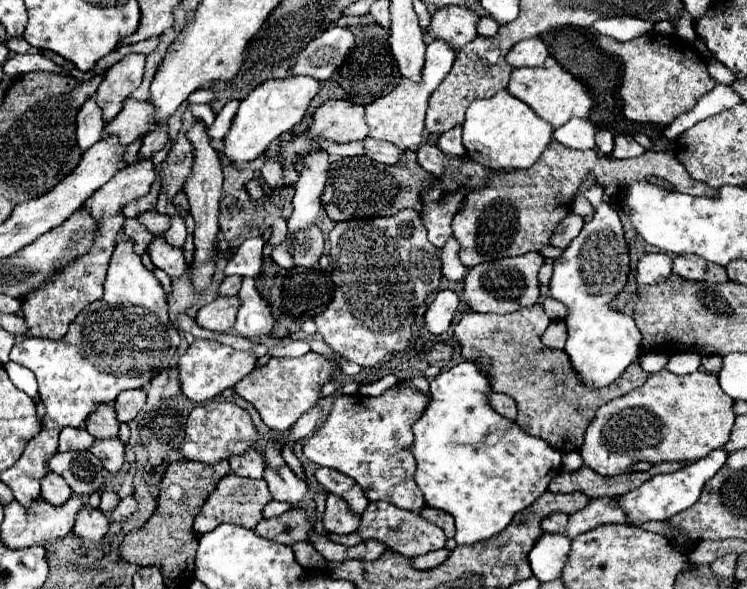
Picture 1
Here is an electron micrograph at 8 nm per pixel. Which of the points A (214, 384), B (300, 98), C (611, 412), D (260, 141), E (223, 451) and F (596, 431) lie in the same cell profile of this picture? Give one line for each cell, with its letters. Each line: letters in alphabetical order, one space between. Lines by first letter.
A
B D
C F
E

